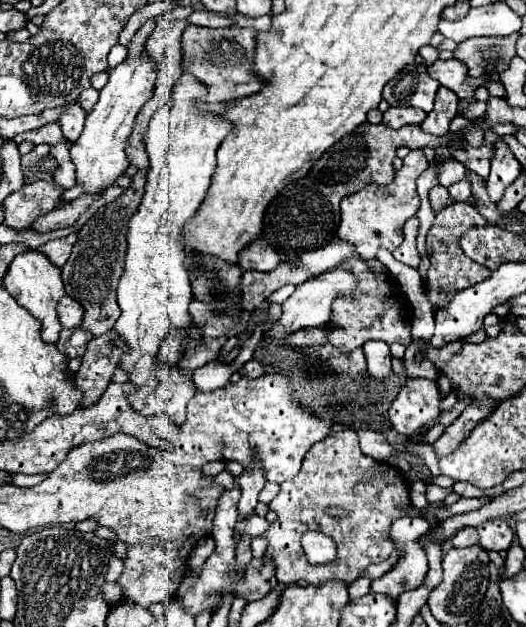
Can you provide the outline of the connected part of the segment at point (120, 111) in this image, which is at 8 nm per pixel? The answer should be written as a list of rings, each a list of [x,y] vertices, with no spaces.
[[[144,51],[138,55],[128,55],[120,65],[108,71],[110,79],[100,91],[100,99],[94,105],[92,113],[86,117],[82,137],[70,147],[70,157],[76,165],[76,179],[84,193],[102,193],[106,187],[126,171],[126,137],[132,133],[138,111],[154,95],[158,63],[150,59]]]

